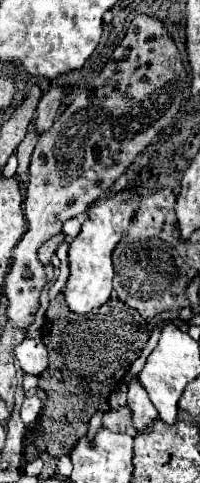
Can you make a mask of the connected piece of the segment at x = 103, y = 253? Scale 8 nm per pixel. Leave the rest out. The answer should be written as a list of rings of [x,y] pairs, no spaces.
[[[125,190],[121,194],[111,194],[99,200],[95,206],[89,208],[87,218],[81,226],[77,238],[69,244],[69,278],[63,288],[63,296],[67,308],[75,314],[87,314],[99,306],[103,306],[111,296],[111,280],[113,280],[113,264],[111,252],[121,240],[123,232],[131,224],[135,208],[139,204],[139,194]]]

